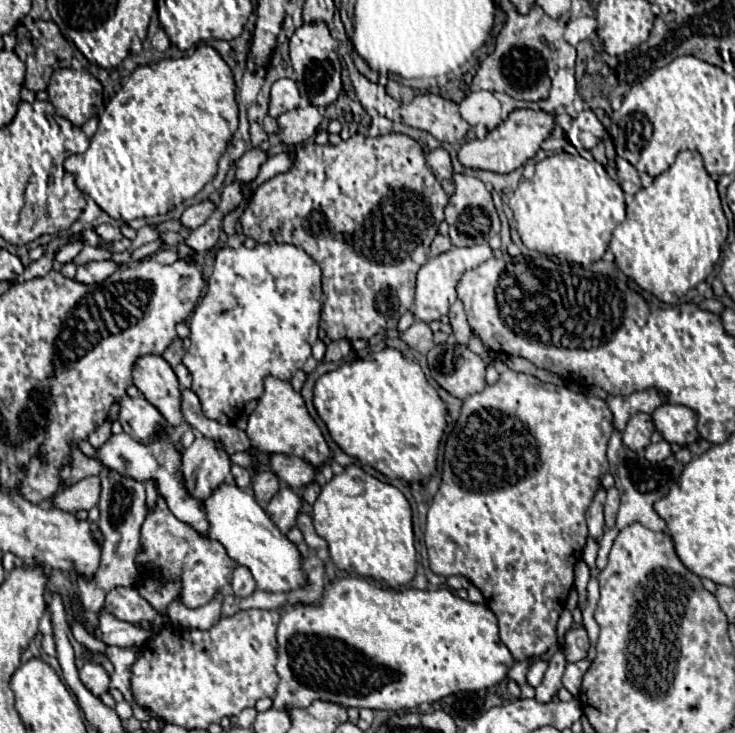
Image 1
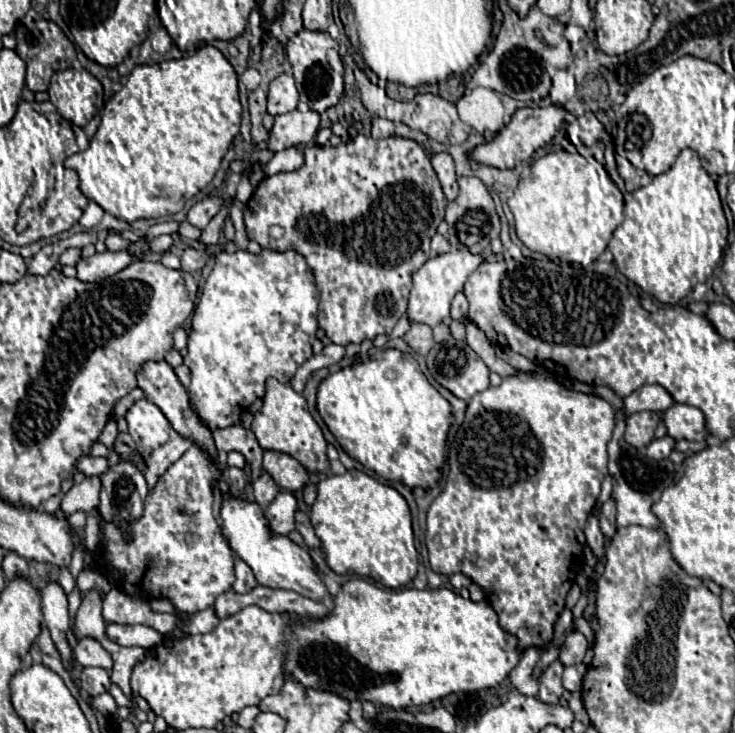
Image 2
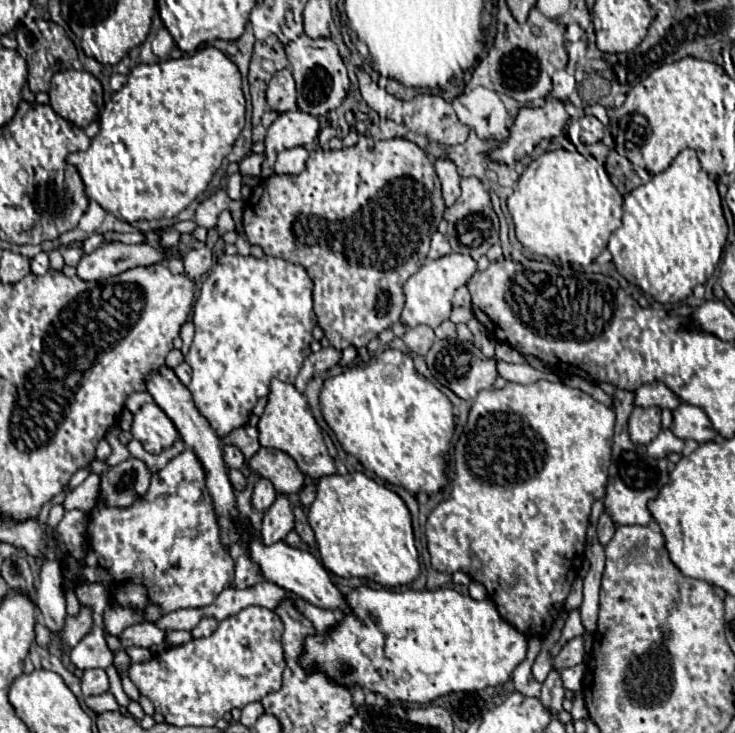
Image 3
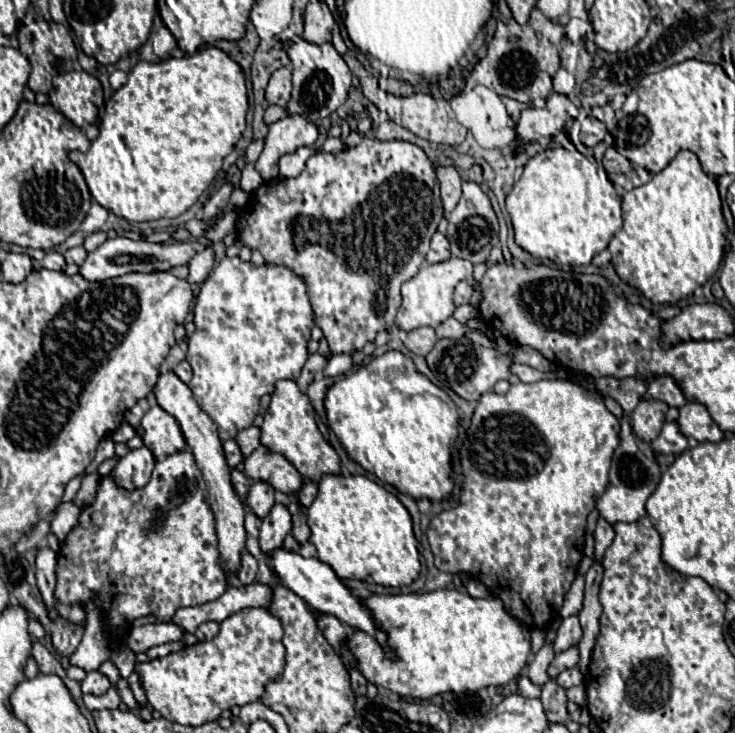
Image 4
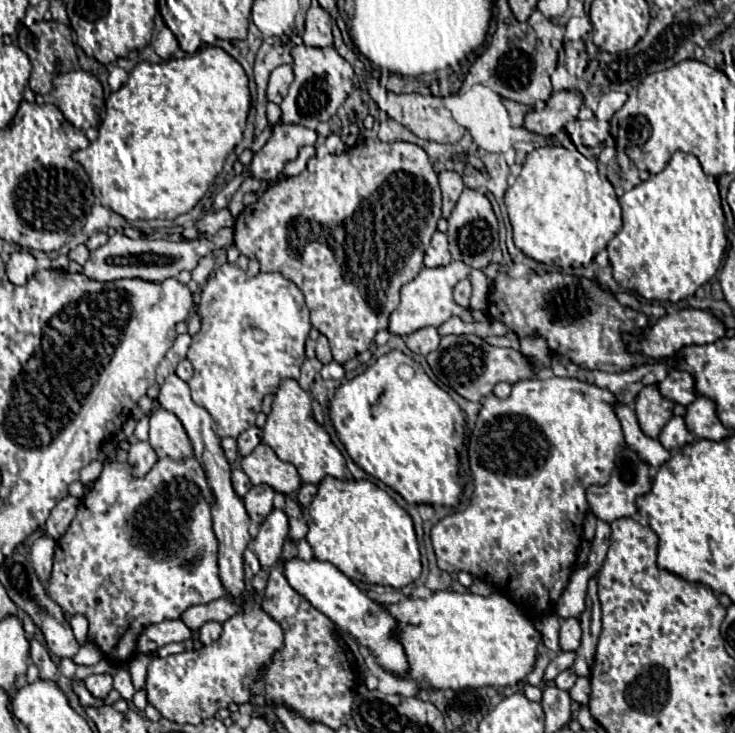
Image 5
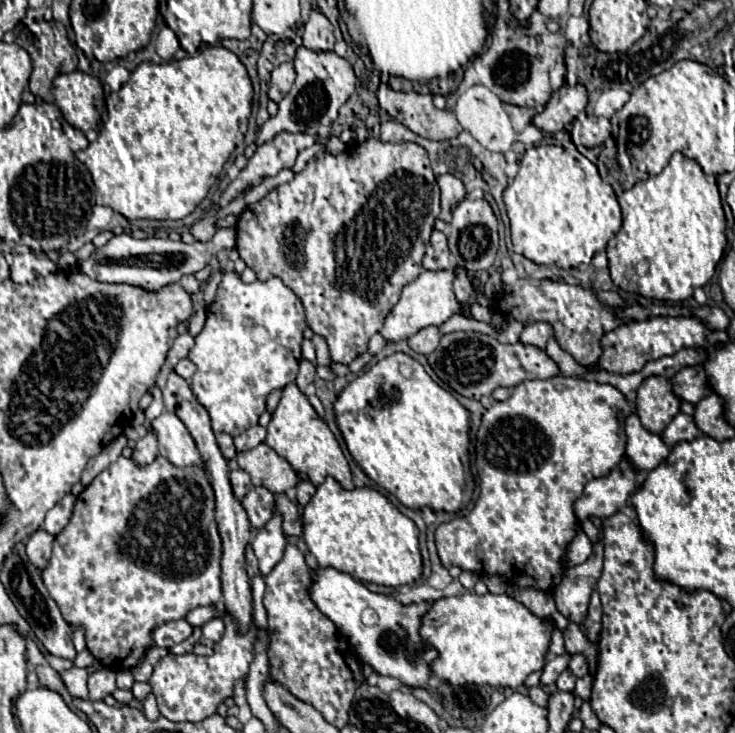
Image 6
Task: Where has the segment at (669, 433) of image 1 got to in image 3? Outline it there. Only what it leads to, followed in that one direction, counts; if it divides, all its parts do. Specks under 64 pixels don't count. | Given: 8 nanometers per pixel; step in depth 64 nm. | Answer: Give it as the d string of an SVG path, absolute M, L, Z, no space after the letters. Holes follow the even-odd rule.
M680 404L674 412L672 432L682 440L696 440L696 442L708 442L716 438L716 430L712 428L712 422L708 420L708 414L692 404Z

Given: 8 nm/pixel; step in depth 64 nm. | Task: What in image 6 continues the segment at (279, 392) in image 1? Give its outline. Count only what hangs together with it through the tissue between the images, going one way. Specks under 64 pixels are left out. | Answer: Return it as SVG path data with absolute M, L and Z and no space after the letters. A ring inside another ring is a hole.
M288 384L284 388L278 408L274 410L272 420L268 424L266 444L274 448L282 458L286 458L294 468L294 472L298 474L298 478L302 480L308 480L314 486L320 486L326 480L326 476L332 476L336 478L338 484L342 484L342 488L348 488L348 490L354 488L348 460L342 454L342 448L336 436L332 434L328 424L316 414L316 410L308 402L308 398L298 390L296 384Z

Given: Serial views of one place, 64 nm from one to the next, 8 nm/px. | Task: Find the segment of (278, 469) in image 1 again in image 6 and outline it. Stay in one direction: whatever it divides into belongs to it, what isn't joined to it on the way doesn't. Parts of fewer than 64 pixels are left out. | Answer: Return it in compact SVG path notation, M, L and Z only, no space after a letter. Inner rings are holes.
M268 444L236 454L238 466L250 474L254 486L264 486L274 494L282 494L298 484L298 476L292 466L278 456Z

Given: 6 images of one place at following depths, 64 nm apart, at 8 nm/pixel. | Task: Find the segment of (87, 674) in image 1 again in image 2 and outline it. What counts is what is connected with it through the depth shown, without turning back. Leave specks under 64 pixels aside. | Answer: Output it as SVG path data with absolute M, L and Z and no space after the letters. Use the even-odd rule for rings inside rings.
M84 668L80 676L80 688L88 696L98 696L102 692L108 692L110 688L110 676L104 668Z

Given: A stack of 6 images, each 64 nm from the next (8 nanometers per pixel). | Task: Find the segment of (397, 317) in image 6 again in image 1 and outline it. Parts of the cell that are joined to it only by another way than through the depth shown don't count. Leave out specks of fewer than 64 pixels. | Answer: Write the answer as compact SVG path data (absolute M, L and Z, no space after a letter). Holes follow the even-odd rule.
M488 244L468 246L468 248L452 248L436 258L430 258L416 274L416 298L412 304L412 314L420 322L434 322L448 314L450 306L456 302L456 284L466 270L472 270L492 258L492 248Z

